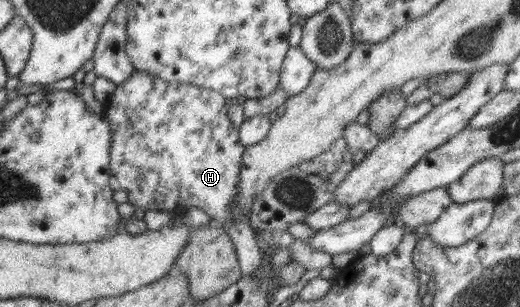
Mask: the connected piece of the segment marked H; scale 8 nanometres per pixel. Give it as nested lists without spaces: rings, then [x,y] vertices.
[[[135,71],[133,75],[127,78],[122,84],[116,85],[115,91],[111,94],[111,97],[105,103],[104,112],[106,118],[110,121],[112,129],[112,140],[110,145],[110,175],[109,185],[113,190],[127,191],[129,197],[129,204],[135,208],[135,210],[142,209],[143,211],[174,213],[184,212],[191,207],[197,207],[202,209],[209,215],[210,219],[220,223],[225,228],[227,235],[231,238],[234,243],[235,251],[238,255],[238,262],[242,271],[243,276],[257,276],[262,269],[263,259],[263,246],[262,243],[255,239],[254,229],[251,227],[250,218],[234,218],[232,214],[233,208],[235,208],[235,200],[239,195],[239,180],[240,180],[240,169],[242,168],[242,155],[245,151],[245,147],[239,141],[238,127],[229,119],[228,106],[225,103],[226,99],[220,95],[219,92],[199,87],[195,84],[186,83],[171,83],[165,81],[163,78],[151,75],[151,73],[143,73],[141,71]]]

